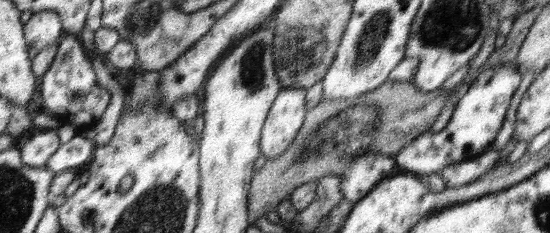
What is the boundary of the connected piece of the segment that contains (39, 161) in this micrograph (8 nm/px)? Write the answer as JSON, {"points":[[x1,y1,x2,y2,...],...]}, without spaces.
{"points":[[47,129,42,133,36,134,22,148,24,162,32,167,45,167,55,157,61,146,58,129]]}

